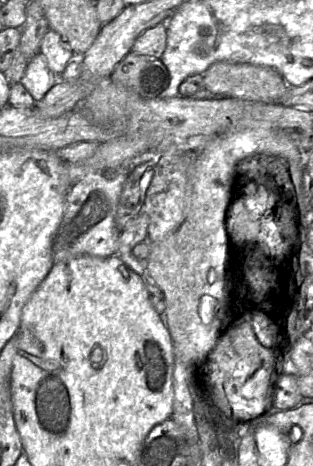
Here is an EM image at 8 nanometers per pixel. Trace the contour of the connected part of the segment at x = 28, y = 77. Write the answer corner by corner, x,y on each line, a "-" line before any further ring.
39,52
29,61
20,83
31,94
34,101
39,102
57,83
58,78
49,69
45,56

